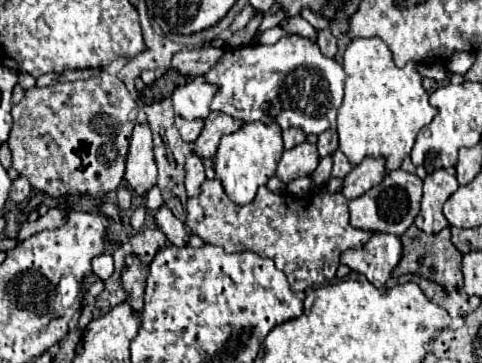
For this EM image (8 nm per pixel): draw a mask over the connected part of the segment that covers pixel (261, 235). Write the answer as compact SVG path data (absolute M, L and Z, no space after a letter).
M218 178L206 180L200 196L188 200L186 226L190 226L190 232L198 234L206 244L222 246L226 252L250 250L258 256L272 258L276 268L286 274L294 292L304 292L314 284L330 282L336 276L338 254L348 248L362 248L370 238L370 232L350 226L342 192L330 192L322 186L322 192L318 190L314 196L304 200L290 196L288 208L288 200L282 194L260 188L256 202L242 208L230 202Z

